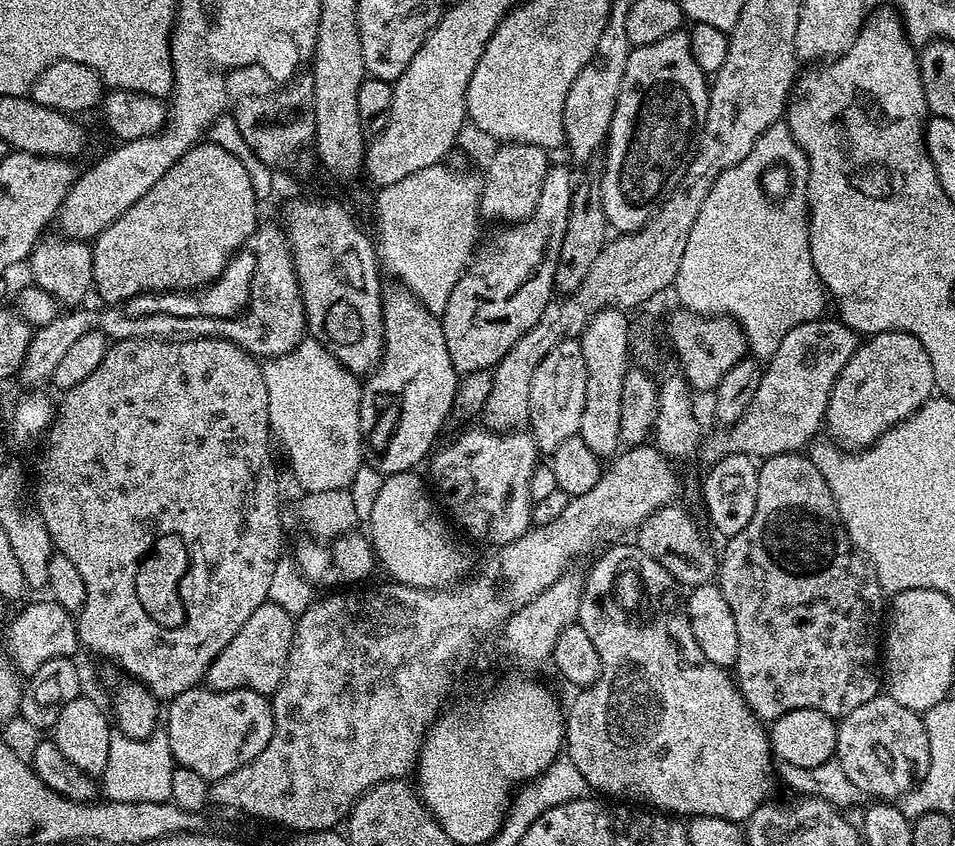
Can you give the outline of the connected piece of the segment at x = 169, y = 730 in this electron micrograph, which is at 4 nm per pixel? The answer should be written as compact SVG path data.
M197 686L178 694L167 708L166 733L173 761L181 768L195 770L210 782L234 774L246 762L254 762L266 750L274 730L271 699L249 688L219 692Z

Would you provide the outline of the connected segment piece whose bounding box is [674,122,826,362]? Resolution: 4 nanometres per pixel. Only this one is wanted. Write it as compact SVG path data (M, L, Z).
M777 122L765 130L754 142L754 150L742 158L732 168L727 168L719 178L713 182L710 194L706 194L706 202L702 202L702 210L698 210L698 218L694 222L694 230L690 230L690 238L686 242L686 254L682 254L682 266L678 266L678 274L674 285L674 293L680 299L679 307L689 312L698 312L702 316L731 316L740 324L744 337L748 340L748 347L755 359L764 362L778 350L778 342L786 338L786 334L802 323L809 315L807 304L811 300L825 299L826 289L820 283L818 274L814 270L814 262L810 258L810 242L808 241L808 159L792 136L787 123Z

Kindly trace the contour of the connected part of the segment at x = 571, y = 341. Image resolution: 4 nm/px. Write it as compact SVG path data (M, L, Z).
M569 338L558 342L558 346L554 346L554 350L550 350L542 362L538 362L538 366L534 370L534 378L530 378L530 406L528 407L528 423L526 425L527 431L532 437L532 441L537 446L541 453L551 454L554 450L558 450L558 446L562 446L562 442L566 442L566 438L577 435L580 430L580 423L582 422L582 410L586 406L586 362L582 358L582 346L579 339Z

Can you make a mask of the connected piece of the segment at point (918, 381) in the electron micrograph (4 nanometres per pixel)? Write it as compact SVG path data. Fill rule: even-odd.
M877 332L869 335L865 342L857 343L850 362L838 374L830 390L830 402L824 415L827 435L845 450L863 450L872 445L882 434L886 434L896 424L901 424L907 416L914 415L927 400L931 400L936 388L934 366L926 346L909 332Z

